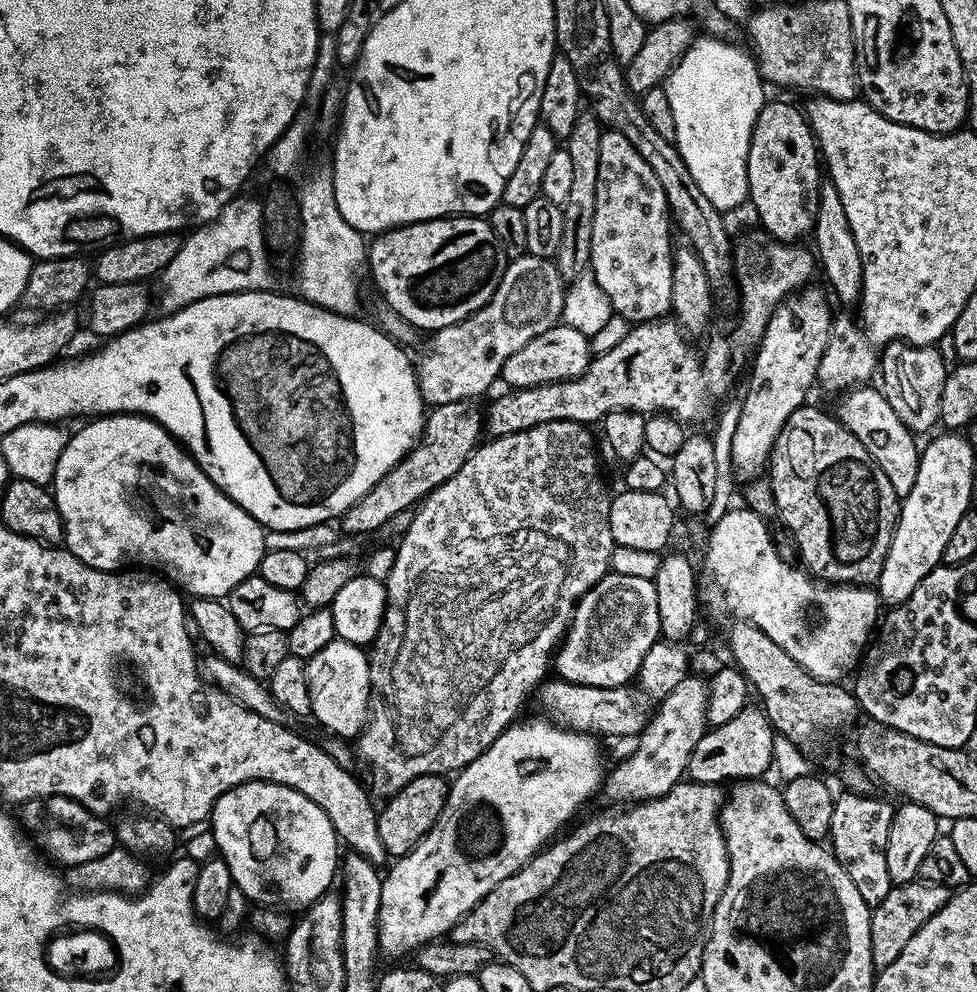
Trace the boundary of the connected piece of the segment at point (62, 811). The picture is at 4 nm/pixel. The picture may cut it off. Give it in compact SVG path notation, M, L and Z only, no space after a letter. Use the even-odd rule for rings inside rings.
M44 796L40 800L25 800L18 808L21 829L31 837L37 849L49 861L57 865L64 864L65 869L94 862L94 858L102 858L102 854L110 854L110 850L118 847L116 829L111 823L108 825L108 822L105 817L96 816L86 810L82 802L69 796Z

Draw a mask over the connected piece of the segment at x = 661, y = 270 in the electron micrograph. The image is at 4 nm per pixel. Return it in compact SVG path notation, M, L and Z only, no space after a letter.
M605 130L598 157L598 199L594 202L590 271L598 286L602 286L606 298L610 298L613 313L633 325L667 317L673 311L672 230L674 234L674 220L668 210L662 182L658 182L654 170L646 166L642 154L638 154L638 150L634 150L634 146L630 146L630 142L622 138L622 134Z

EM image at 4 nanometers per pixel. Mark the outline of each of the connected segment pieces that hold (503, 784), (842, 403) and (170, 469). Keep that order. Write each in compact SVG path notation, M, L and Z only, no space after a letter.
M547 718L540 720L524 720L513 723L505 728L504 733L488 747L474 762L470 762L459 772L455 773L451 781L446 806L442 806L442 814L438 816L438 822L434 824L431 830L415 844L413 848L404 856L395 861L396 864L389 870L388 876L383 877L382 886L382 906L380 907L380 946L379 951L388 956L404 956L415 953L416 949L432 941L439 941L447 937L452 927L467 914L471 908L476 907L498 882L510 878L518 869L524 867L537 852L541 851L557 835L556 831L591 798L595 792L599 793L602 788L602 772L600 776L600 748L595 744L597 741L586 732L570 732L566 728L561 728L559 724L552 723Z
M857 386L848 389L839 397L834 407L837 420L843 422L846 430L866 446L870 458L874 458L877 466L884 471L886 478L890 478L890 486L894 486L897 497L910 494L910 486L914 486L914 478L918 478L918 462L921 449L916 448L917 437L905 426L902 418L894 414L890 402L886 402L883 391L879 387Z
M117 414L115 416L101 416L87 421L85 428L80 428L69 435L68 444L62 450L58 458L56 476L50 485L50 491L56 498L56 505L62 514L64 523L63 543L68 551L86 566L97 568L103 572L114 572L129 565L143 566L148 570L159 570L169 581L175 582L185 593L193 592L191 595L196 598L224 598L228 593L234 591L238 582L242 582L247 576L257 575L260 560L266 551L264 546L265 529L246 510L242 510L225 494L209 476L202 471L195 460L188 455L180 441L171 436L170 433L160 424L148 419L147 416L133 416L131 414Z

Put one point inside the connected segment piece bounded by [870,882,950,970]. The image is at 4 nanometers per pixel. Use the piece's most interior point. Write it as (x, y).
(908, 907)

